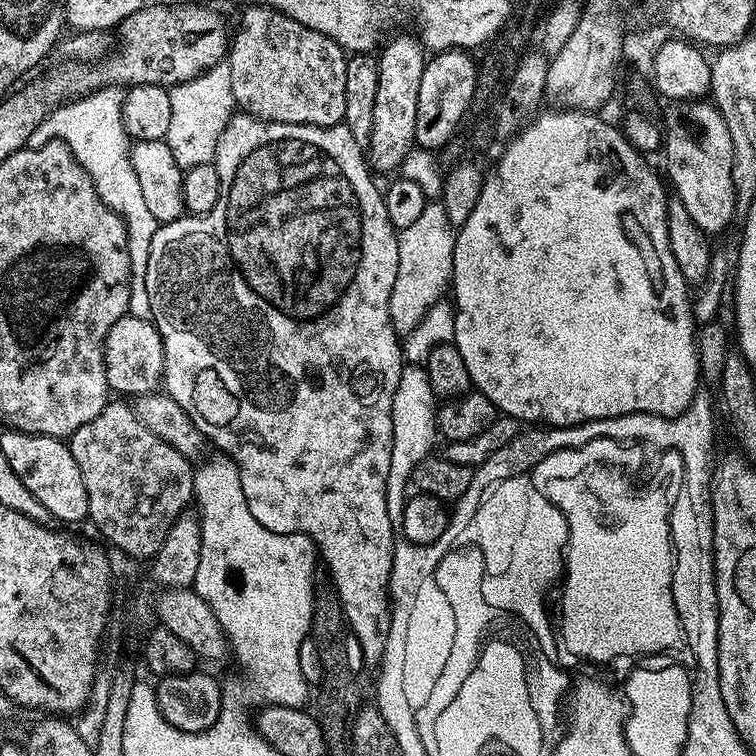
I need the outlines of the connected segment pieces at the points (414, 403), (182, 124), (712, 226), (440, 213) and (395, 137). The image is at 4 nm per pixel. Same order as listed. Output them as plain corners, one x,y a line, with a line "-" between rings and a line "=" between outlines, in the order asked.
406,364
399,376
391,407
392,448
389,477
386,478
386,508
393,527
398,528
401,524
406,499
404,488
409,487
413,470
435,449
433,446
438,441
437,411
438,404
423,365
=
216,64
196,79
173,85
169,92
171,116
165,140
175,161
182,170
211,163
216,156
218,138
224,133
236,108
228,64
=
701,98
699,100
681,100
673,103
672,108
668,112
668,128
666,124
666,131
662,136
662,153
668,159
668,176
667,179
670,181
670,188
674,191
675,199
682,202
682,206
686,206
686,211
690,213
690,218
694,218
694,222
698,222
698,226
703,232
709,234
715,234
715,232
724,232
732,224
732,219
736,216
738,211
738,205
736,202
736,191
734,190
734,178
732,177
732,163
734,162
734,146
730,142
730,130
726,126
726,122
722,118
722,114
716,108
715,104
709,102
707,99
=
429,202
422,210
422,214
410,226
399,229
398,232
398,278
394,278
394,290
390,290
390,322
394,326
394,330
398,334
409,334
414,331
423,318
426,317
428,311
435,306
436,303
443,301
446,294
444,291
449,291
452,282
452,267
454,266
454,246
456,245
456,232
454,226
450,222
450,218
446,218
446,210
443,204
439,202
=
402,36
398,40
389,39
378,56
378,94
374,97
374,124
370,126
366,145
368,167
376,174
395,173
406,154
416,144
414,118
418,118
418,85
422,82
426,52
418,40
408,36

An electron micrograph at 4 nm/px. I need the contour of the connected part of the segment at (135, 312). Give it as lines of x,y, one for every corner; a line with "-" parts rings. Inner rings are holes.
119,85
100,88
88,96
79,97
59,106
34,130
27,147
41,148
48,141
60,140
71,151
79,166
91,178
95,192
102,204
120,215
128,229
128,258
131,262
131,300
129,315
143,320
152,319
152,307
146,293
145,272
149,260
149,246
159,228
154,214
147,209
139,188
138,174
132,162
132,140
121,121
125,89

